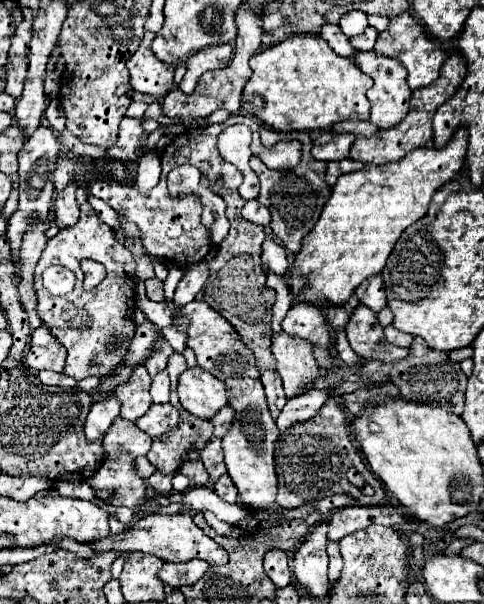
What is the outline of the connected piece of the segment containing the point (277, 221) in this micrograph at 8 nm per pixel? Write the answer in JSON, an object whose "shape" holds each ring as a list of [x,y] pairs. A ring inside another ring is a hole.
{"shape":[[[275,132],[277,140],[299,140],[303,144],[303,158],[301,164],[293,170],[271,170],[267,168],[257,156],[251,158],[251,170],[259,176],[261,182],[261,192],[259,192],[259,202],[263,202],[269,212],[271,212],[271,230],[273,234],[281,240],[281,244],[291,250],[299,252],[301,248],[301,238],[311,232],[315,226],[331,190],[325,184],[325,170],[327,164],[319,162],[311,156],[311,138],[305,132]]]}

